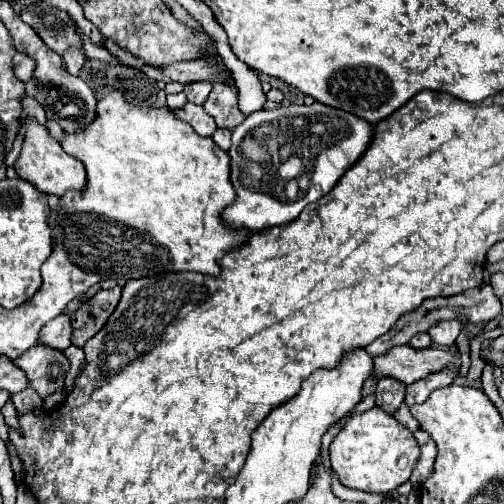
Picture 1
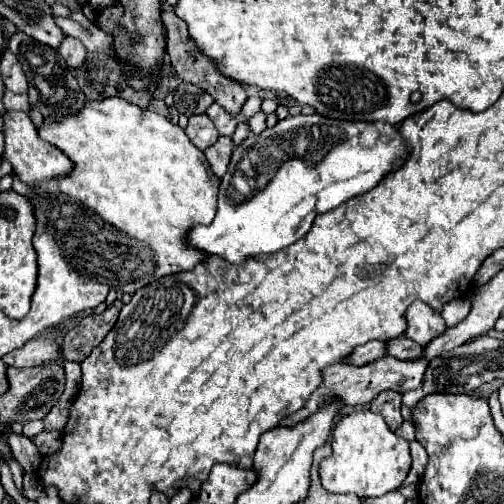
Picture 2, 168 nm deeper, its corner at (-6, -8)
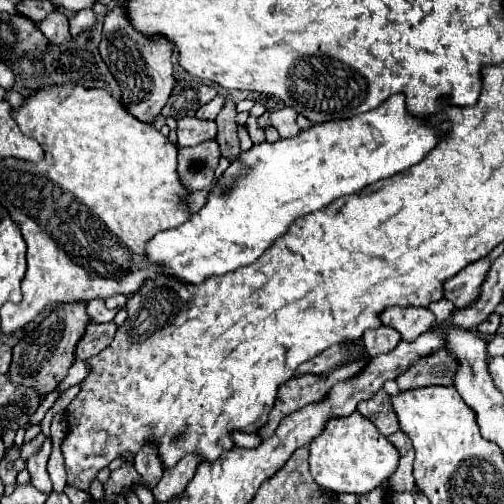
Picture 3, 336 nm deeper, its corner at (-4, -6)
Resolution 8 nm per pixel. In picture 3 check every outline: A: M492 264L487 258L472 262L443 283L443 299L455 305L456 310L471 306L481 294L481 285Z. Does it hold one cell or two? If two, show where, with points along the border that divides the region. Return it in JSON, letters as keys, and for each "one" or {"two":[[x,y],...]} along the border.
{"A":"one"}

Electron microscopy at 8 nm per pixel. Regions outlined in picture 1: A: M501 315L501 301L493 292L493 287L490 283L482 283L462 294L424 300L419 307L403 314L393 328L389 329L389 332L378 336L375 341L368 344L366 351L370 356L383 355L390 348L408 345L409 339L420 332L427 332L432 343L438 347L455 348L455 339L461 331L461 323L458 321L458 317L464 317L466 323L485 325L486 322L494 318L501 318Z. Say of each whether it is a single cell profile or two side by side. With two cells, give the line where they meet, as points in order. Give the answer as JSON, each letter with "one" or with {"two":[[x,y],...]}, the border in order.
{"A":{"two":[[456,318],[441,319],[427,331]]}}

